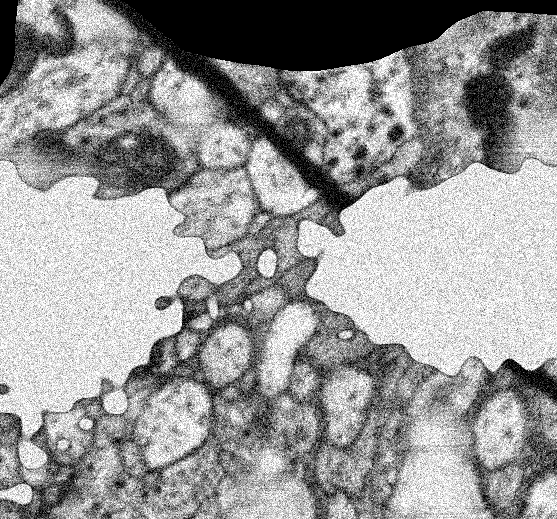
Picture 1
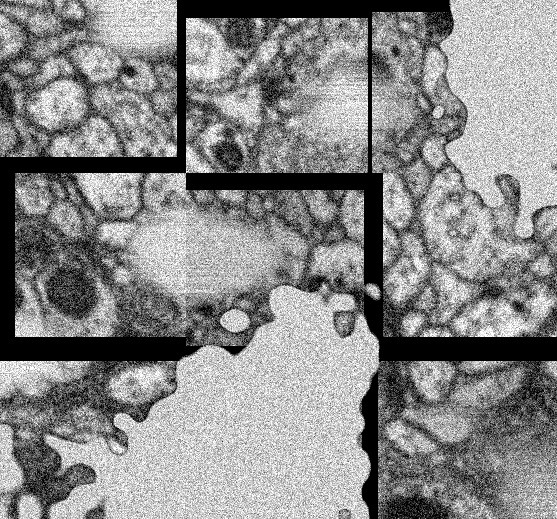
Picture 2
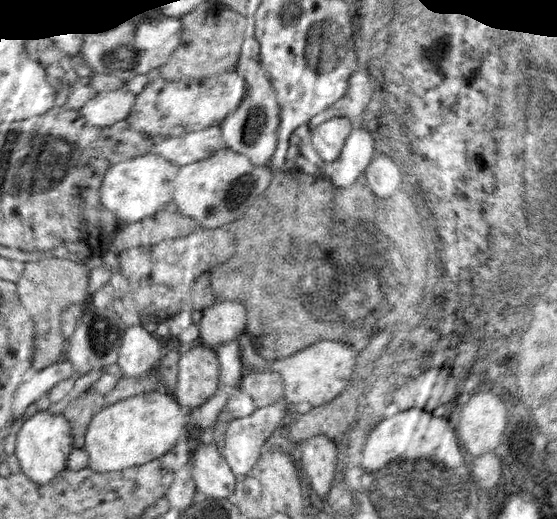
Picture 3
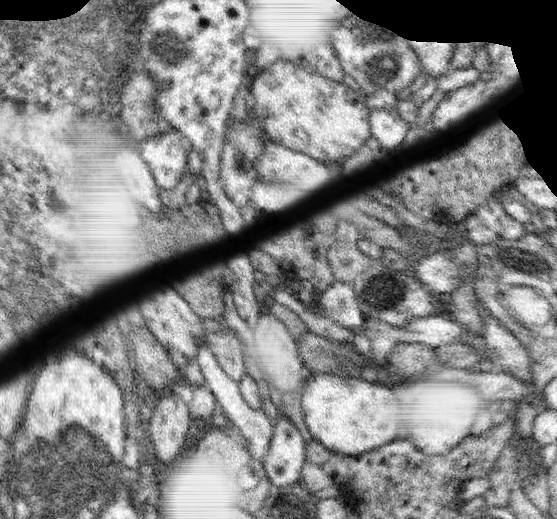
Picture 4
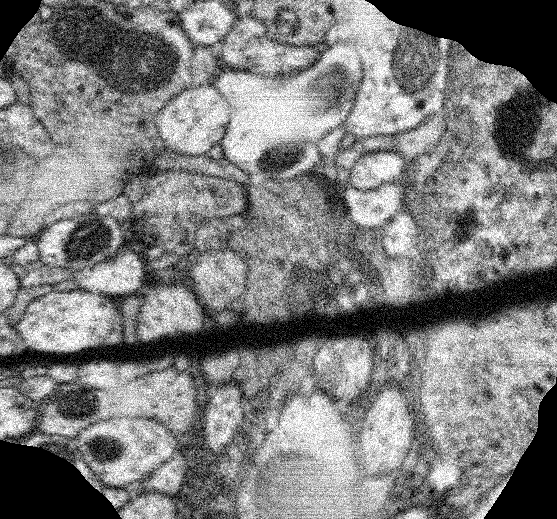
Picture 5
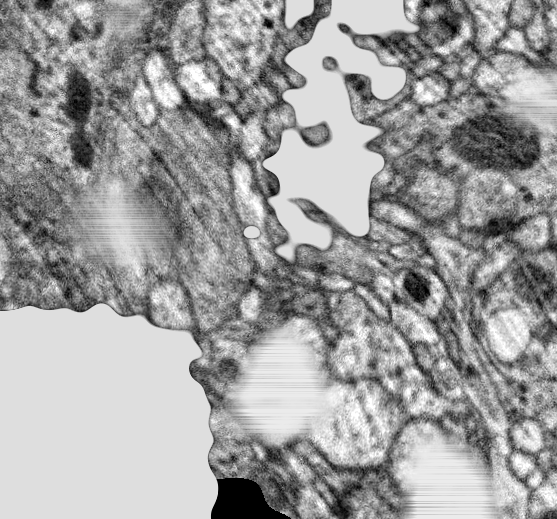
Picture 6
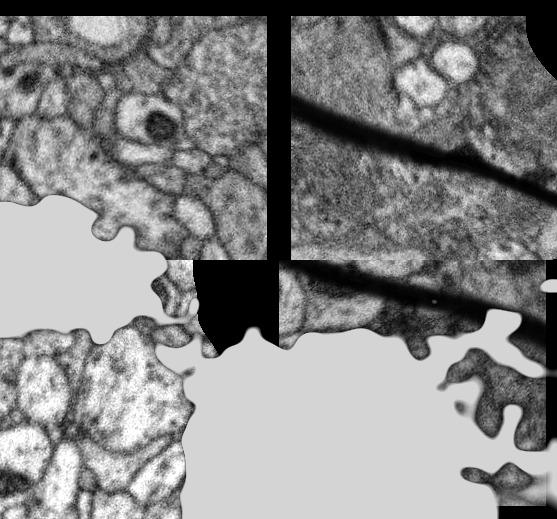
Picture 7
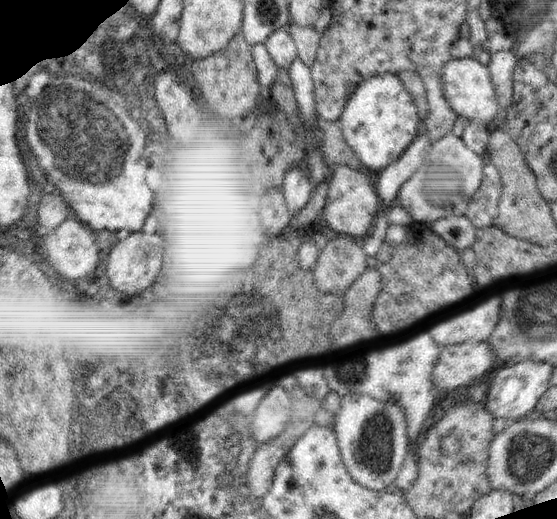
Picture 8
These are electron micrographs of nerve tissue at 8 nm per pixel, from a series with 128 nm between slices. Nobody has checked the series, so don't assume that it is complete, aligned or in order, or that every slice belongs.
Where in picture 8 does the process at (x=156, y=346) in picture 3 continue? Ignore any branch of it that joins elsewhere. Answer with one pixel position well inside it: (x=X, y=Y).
(x=389, y=179)

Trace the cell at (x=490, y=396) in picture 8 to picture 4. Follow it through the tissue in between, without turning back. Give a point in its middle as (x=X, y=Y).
(x=386, y=127)

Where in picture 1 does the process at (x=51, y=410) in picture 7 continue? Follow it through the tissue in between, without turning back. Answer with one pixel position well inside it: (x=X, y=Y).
(x=215, y=213)

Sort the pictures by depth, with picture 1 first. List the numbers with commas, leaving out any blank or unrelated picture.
1, 8, 5, 3, 4, 6, 2, 7

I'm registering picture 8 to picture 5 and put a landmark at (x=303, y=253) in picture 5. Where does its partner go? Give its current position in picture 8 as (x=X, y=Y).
(x=286, y=346)

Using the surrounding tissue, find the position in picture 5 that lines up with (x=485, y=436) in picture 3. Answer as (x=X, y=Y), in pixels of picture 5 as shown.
(x=384, y=464)

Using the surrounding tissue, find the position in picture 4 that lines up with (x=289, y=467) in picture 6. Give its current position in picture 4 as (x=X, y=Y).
(x=307, y=485)

